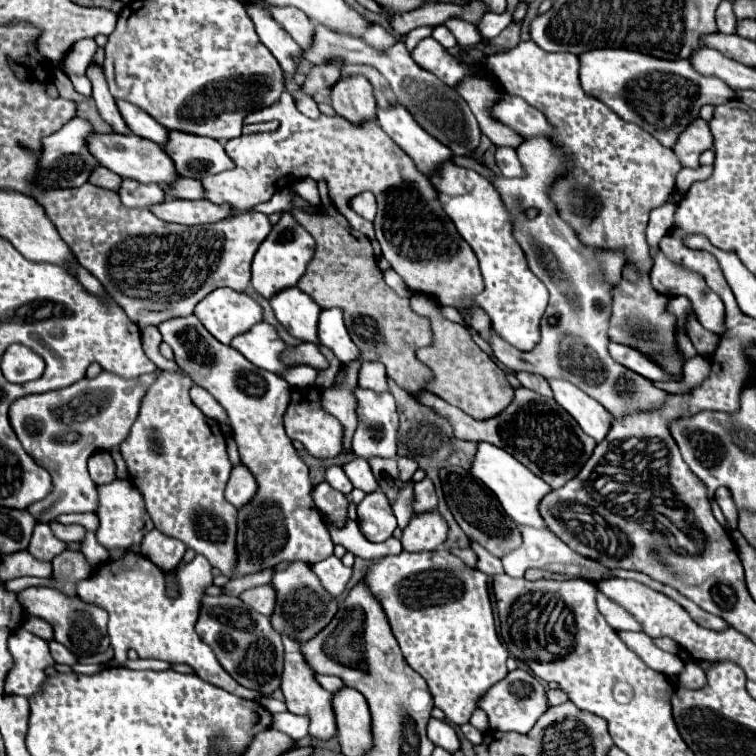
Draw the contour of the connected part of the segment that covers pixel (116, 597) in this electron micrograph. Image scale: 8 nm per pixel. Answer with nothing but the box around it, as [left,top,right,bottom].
[75,551,215,669]

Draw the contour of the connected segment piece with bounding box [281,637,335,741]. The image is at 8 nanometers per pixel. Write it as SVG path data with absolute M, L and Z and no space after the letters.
M283 637L283 645L285 645L285 671L283 671L283 681L281 681L281 689L285 695L285 703L287 709L295 715L305 715L309 717L311 725L309 725L309 735L315 739L331 739L335 735L335 715L331 709L331 693L325 691L317 681L315 681L315 673L311 671L311 667L305 663L303 655L301 655L301 643L291 641L289 637Z

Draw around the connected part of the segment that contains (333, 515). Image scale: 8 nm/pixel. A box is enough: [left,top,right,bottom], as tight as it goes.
[313,483,349,527]

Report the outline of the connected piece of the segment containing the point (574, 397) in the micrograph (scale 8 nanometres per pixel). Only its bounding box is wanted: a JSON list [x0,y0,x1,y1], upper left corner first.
[547,379,611,443]

